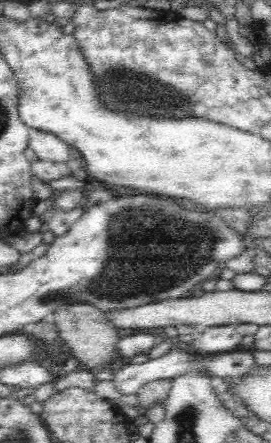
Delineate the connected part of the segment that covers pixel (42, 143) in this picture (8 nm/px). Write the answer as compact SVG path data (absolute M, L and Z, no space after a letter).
M31 130L29 148L44 162L66 163L70 159L70 145L45 131Z

